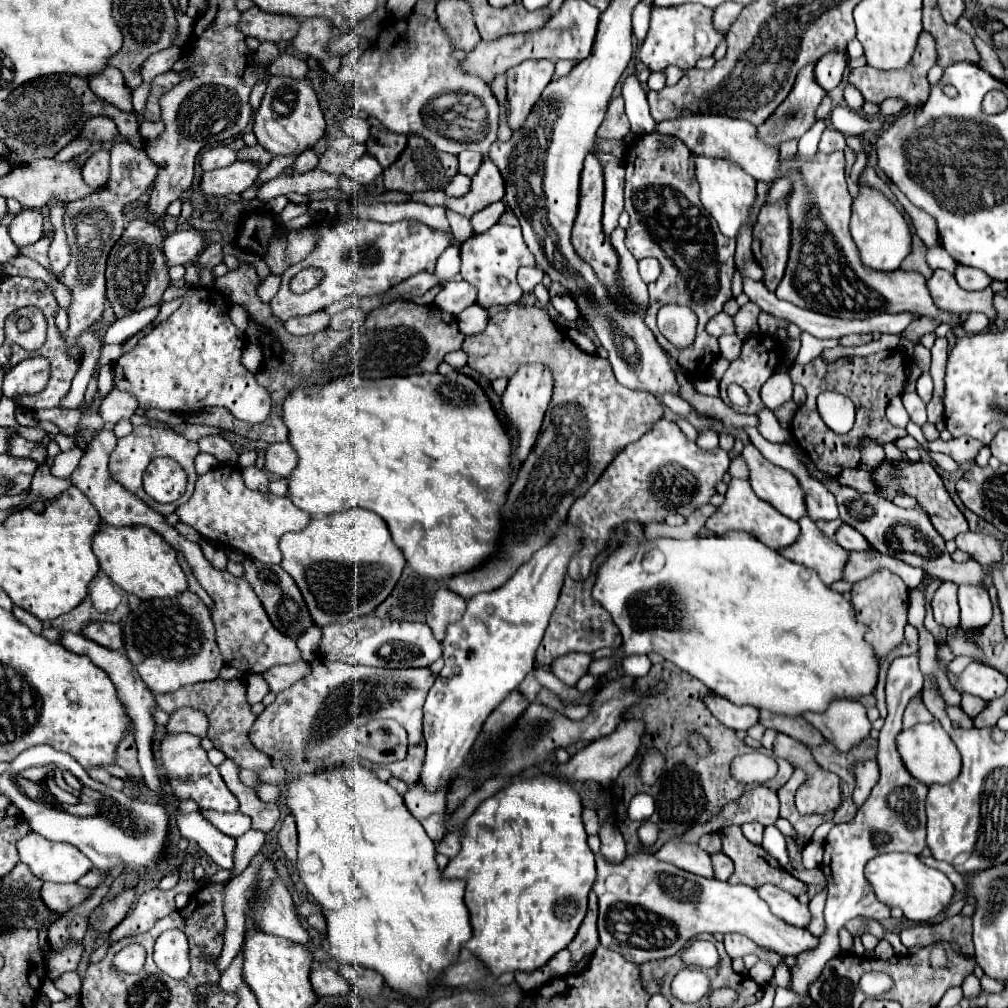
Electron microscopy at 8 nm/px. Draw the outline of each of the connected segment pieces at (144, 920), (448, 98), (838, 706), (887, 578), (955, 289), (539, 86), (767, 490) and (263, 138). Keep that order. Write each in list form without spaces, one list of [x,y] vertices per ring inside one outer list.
[[[187,880],[187,882],[179,882],[173,890],[167,890],[167,892],[159,892],[159,890],[145,892],[137,900],[135,908],[125,916],[125,920],[117,928],[111,930],[107,942],[113,944],[121,938],[133,936],[137,932],[149,932],[157,920],[161,920],[163,916],[169,916],[171,912],[177,910],[175,896],[179,892],[193,894],[197,888],[199,888],[199,884],[195,884],[195,880]]]
[[[409,14],[407,18],[393,22],[389,28],[381,32],[377,44],[365,50],[365,54],[359,58],[359,72],[355,82],[355,98],[359,108],[369,116],[379,118],[391,132],[423,136],[437,150],[459,154],[471,148],[487,154],[489,146],[497,140],[499,104],[485,82],[481,82],[475,76],[467,76],[461,70],[459,60],[453,56],[453,52],[455,48],[451,46],[451,40],[441,30],[437,20]]]
[[[833,700],[827,712],[807,712],[803,718],[811,722],[821,734],[825,734],[825,738],[831,740],[835,748],[841,748],[841,752],[857,748],[871,732],[865,706],[853,700]]]
[[[879,570],[871,574],[869,578],[857,582],[851,590],[851,602],[857,608],[859,622],[869,626],[867,642],[875,648],[877,658],[883,658],[887,652],[891,652],[897,644],[903,642],[903,628],[907,624],[907,604],[909,604],[909,590],[899,580],[899,576],[893,576],[889,570]]]
[[[935,270],[935,274],[927,280],[927,288],[943,312],[983,312],[989,320],[997,318],[997,310],[993,306],[994,292],[990,286],[979,292],[967,292],[947,270]]]
[[[523,60],[523,64],[507,70],[507,120],[511,130],[523,128],[533,104],[539,100],[543,88],[551,82],[553,70],[555,64],[551,60]]]
[[[747,444],[741,456],[749,466],[749,482],[761,500],[791,520],[807,516],[803,488],[789,470],[771,464],[753,444]]]
[[[271,76],[267,92],[253,118],[253,132],[257,136],[257,142],[271,156],[299,156],[307,150],[313,150],[325,134],[325,118],[321,114],[319,100],[311,82],[307,78],[293,80]]]

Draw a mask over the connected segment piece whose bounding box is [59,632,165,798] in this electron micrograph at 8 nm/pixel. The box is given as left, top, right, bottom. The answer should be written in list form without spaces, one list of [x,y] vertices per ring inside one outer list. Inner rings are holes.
[[[61,632],[61,638],[59,638],[59,644],[75,654],[85,654],[89,656],[101,670],[105,670],[109,674],[109,678],[113,680],[117,692],[119,692],[119,698],[123,702],[123,706],[127,708],[127,714],[129,718],[133,720],[133,726],[135,726],[135,746],[137,746],[137,758],[139,758],[139,768],[141,768],[141,774],[143,774],[143,782],[145,786],[157,794],[159,798],[163,798],[163,790],[161,790],[161,776],[155,768],[155,760],[153,760],[153,740],[155,740],[155,718],[153,718],[153,710],[155,710],[155,696],[153,692],[143,684],[143,680],[139,680],[139,674],[135,672],[135,668],[131,668],[131,662],[127,660],[127,654],[125,652],[115,652],[115,650],[109,650],[109,648],[103,648],[99,644],[95,644],[93,640],[85,638],[83,634],[75,634],[75,632]]]

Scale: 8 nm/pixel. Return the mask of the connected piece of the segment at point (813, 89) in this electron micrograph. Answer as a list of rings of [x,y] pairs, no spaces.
[[[807,64],[807,68],[799,70],[787,100],[765,124],[757,128],[765,142],[779,146],[783,140],[801,138],[815,122],[815,110],[819,106],[819,84],[815,84],[813,68],[815,64]]]

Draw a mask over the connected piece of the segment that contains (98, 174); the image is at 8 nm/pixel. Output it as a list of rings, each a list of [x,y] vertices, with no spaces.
[[[95,152],[85,168],[83,168],[83,180],[93,186],[93,188],[101,188],[107,184],[109,180],[109,152]]]

